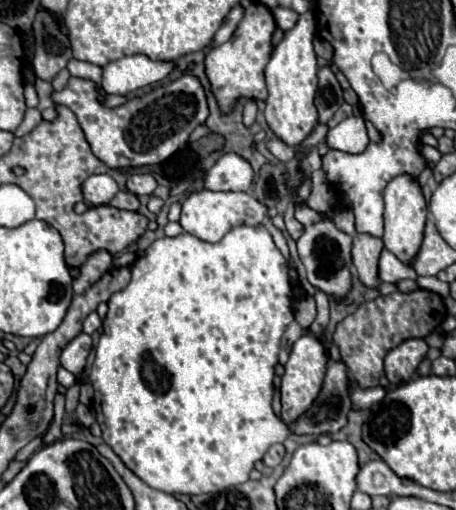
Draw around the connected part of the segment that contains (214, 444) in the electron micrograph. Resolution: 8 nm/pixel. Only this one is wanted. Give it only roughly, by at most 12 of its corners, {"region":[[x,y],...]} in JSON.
{"region":[[268,230],[152,242],[92,408],[156,490],[244,484],[294,320]]}

